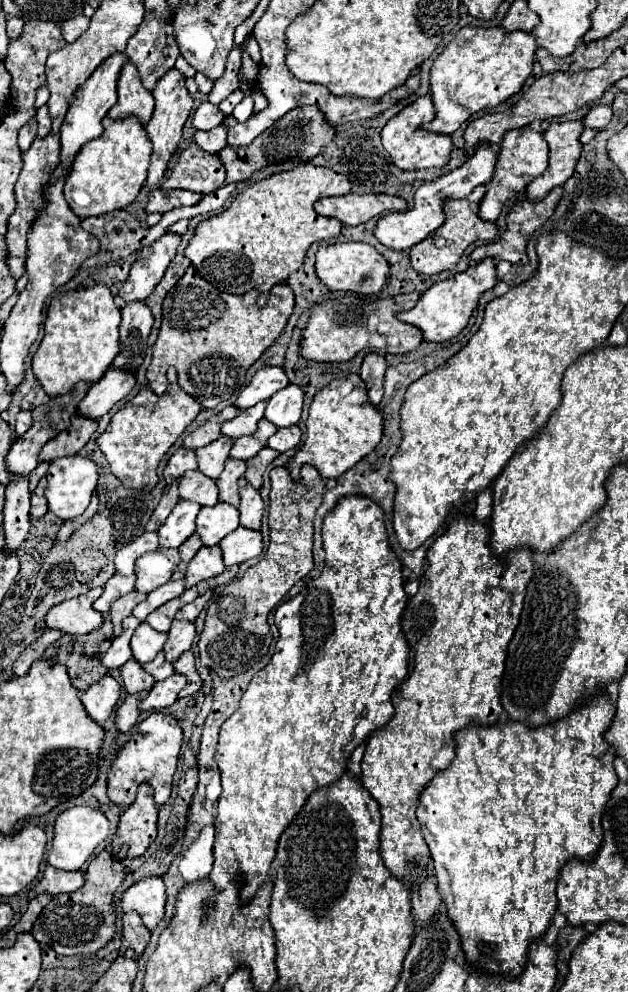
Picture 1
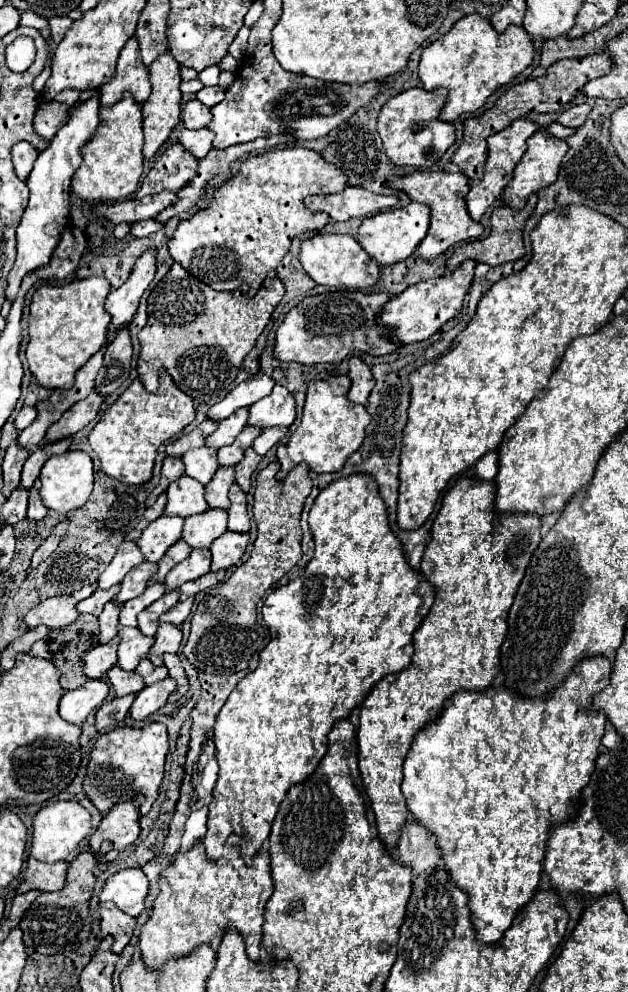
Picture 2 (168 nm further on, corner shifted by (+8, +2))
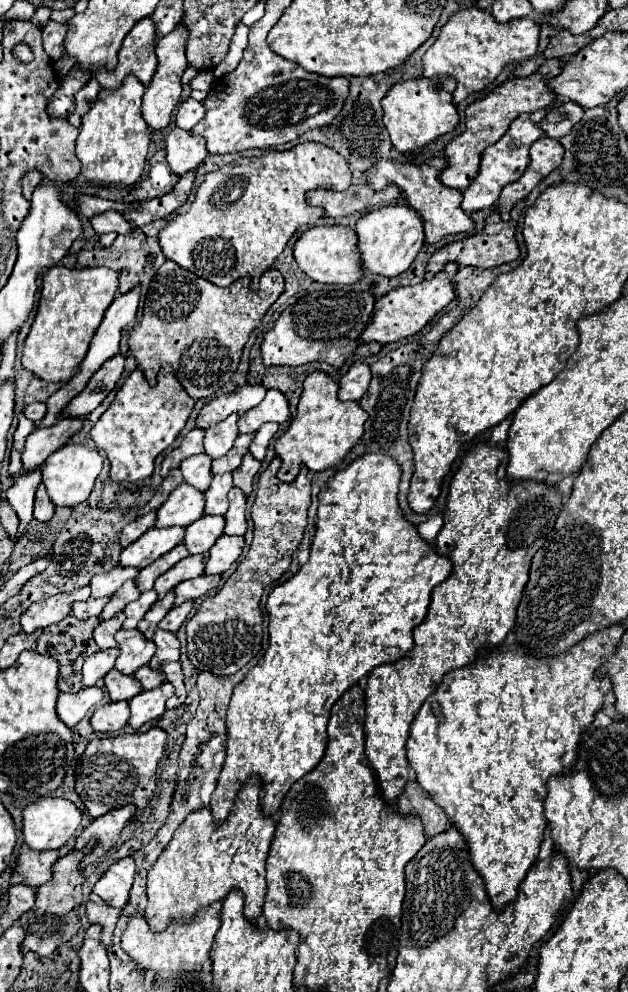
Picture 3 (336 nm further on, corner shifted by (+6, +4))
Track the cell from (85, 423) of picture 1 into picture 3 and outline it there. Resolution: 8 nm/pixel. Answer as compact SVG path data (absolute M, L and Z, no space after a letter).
M37 466L35 472L21 472L21 476L15 478L15 484L7 490L7 500L19 516L19 536L23 534L25 526L33 520L33 500L39 482L41 466Z

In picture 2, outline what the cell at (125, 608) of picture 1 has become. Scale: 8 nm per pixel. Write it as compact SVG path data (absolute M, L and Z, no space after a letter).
M109 602L105 604L99 616L99 644L107 644L119 632L119 606Z

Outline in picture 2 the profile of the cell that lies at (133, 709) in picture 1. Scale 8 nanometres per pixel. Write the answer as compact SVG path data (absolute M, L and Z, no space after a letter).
M133 694L129 696L123 696L123 698L113 698L109 702L105 702L99 710L97 710L97 716L95 716L95 728L99 732L105 732L113 726L117 726L119 722L123 722L123 718L127 716L129 708L131 708L131 702L133 702Z

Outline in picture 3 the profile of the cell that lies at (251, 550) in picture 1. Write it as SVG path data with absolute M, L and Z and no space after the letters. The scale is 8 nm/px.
M223 534L217 544L209 550L209 562L205 566L205 574L223 574L231 568L231 564L241 556L245 546L243 536L227 536Z

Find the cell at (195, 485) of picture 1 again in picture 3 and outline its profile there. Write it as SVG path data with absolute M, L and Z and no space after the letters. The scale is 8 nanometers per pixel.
M179 484L169 498L161 504L157 510L157 528L165 526L187 526L189 522L195 522L205 512L205 494L197 492L191 484Z

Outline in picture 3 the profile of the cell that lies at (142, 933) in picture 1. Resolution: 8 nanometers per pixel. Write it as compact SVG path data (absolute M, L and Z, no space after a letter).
M97 894L89 896L87 902L87 918L91 924L101 924L103 932L101 932L101 944L107 948L113 942L113 932L117 928L117 920L121 916L121 910L107 906Z

